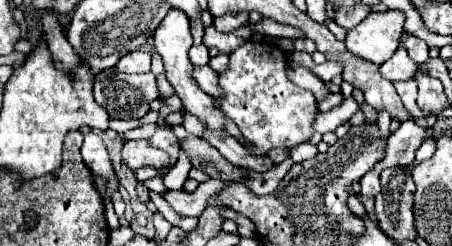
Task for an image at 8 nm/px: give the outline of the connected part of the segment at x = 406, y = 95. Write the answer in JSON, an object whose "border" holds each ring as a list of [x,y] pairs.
{"border":[[[414,79],[409,81],[398,81],[394,83],[397,93],[400,95],[404,107],[414,118],[425,117],[425,113],[419,109],[414,97],[417,97],[418,88]]]}

